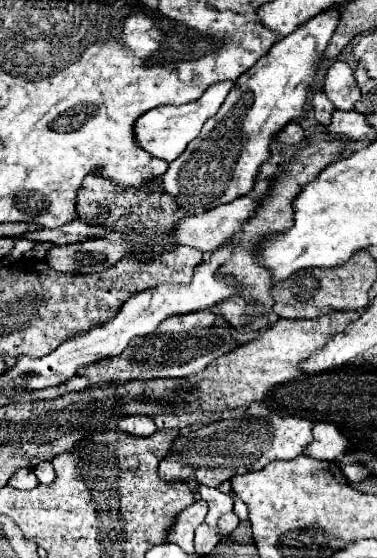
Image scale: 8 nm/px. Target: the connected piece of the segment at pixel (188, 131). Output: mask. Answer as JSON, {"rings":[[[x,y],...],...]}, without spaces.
{"rings":[[[216,83],[212,87],[208,87],[204,91],[204,95],[192,103],[186,103],[186,105],[180,105],[180,107],[156,107],[156,109],[150,109],[148,113],[144,113],[138,121],[136,121],[136,139],[138,143],[154,157],[158,159],[164,159],[164,161],[174,161],[176,157],[182,155],[182,151],[186,149],[186,145],[198,137],[202,125],[212,117],[216,115],[216,111],[220,109],[220,105],[224,103],[226,95],[230,93],[230,89],[234,87],[234,83]]]}

